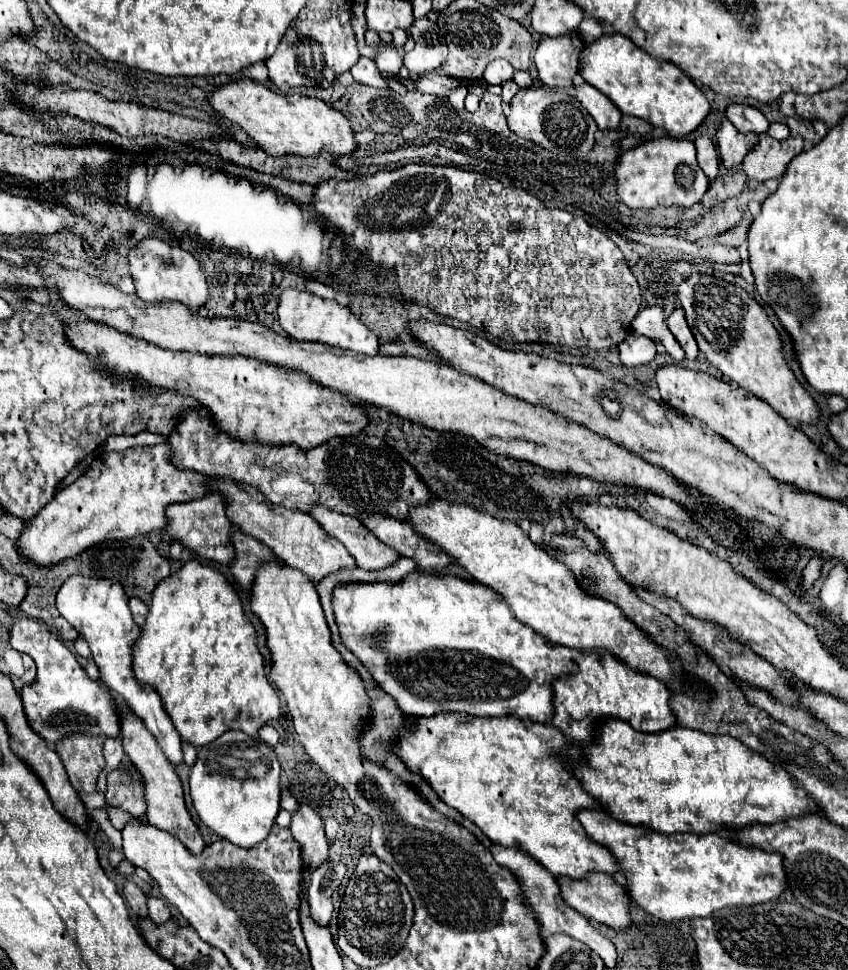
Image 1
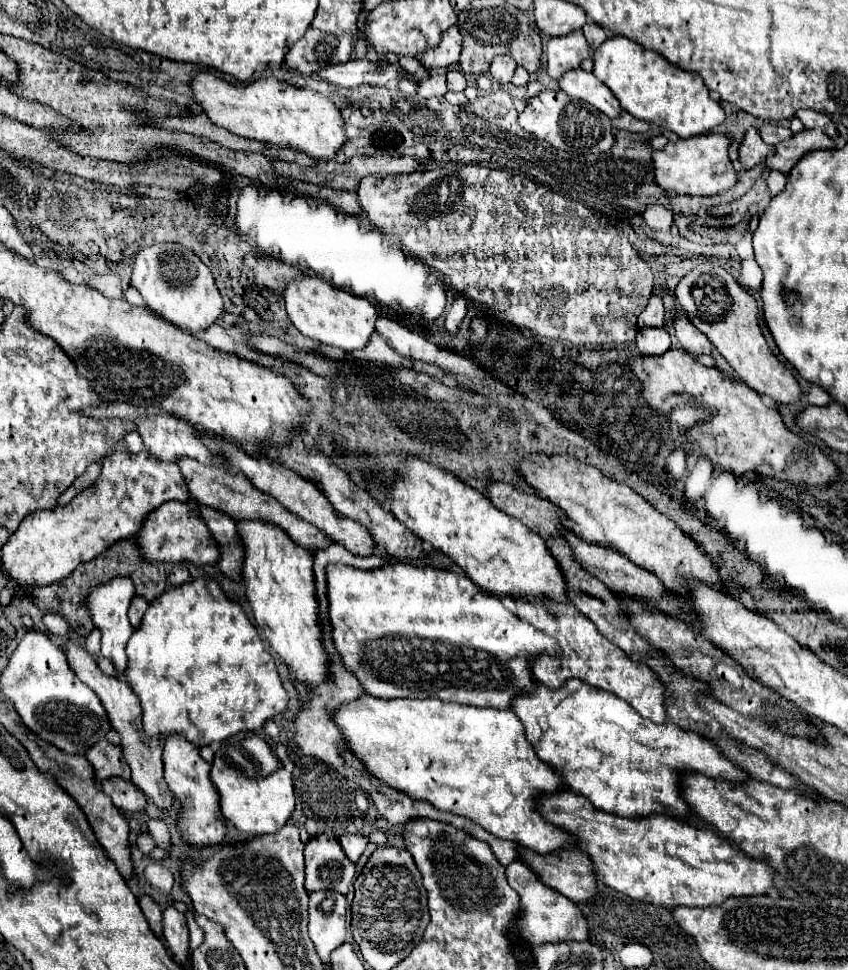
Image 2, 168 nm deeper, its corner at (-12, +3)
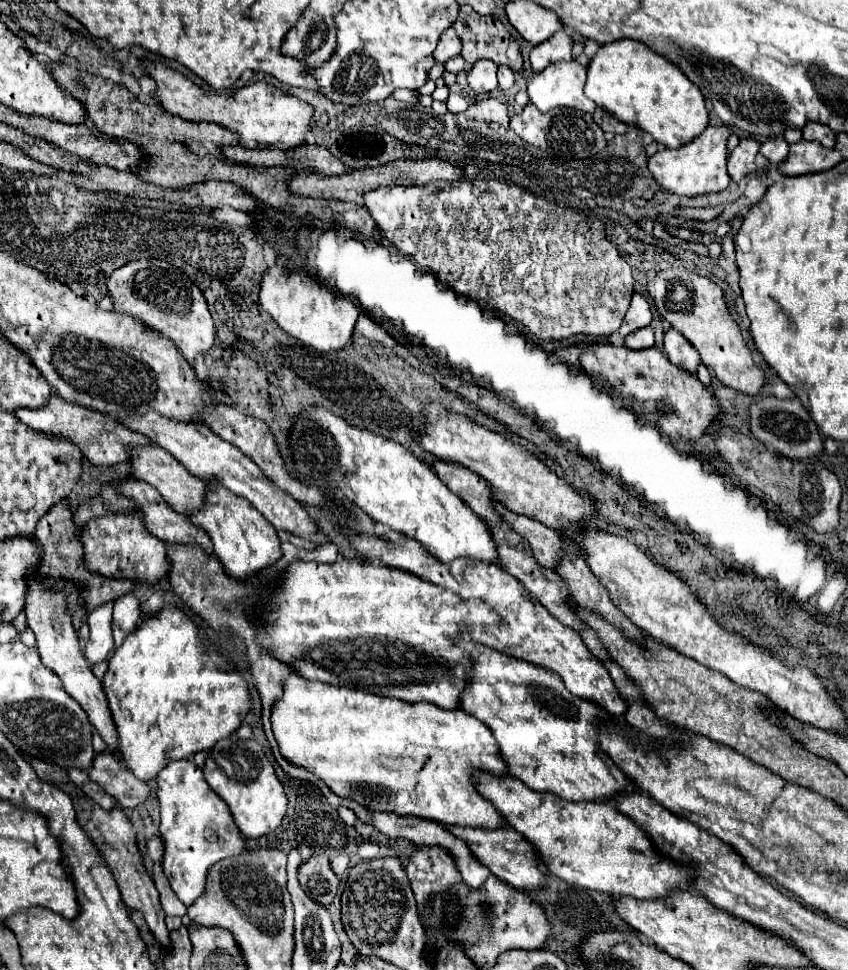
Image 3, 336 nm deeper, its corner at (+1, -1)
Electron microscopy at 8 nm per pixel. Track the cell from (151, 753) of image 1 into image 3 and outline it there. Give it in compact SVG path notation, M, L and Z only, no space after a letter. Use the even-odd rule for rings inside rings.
M36 579L30 583L28 599L24 603L24 613L28 619L28 627L36 635L36 647L42 657L42 663L62 679L66 693L72 695L80 703L80 707L88 713L90 723L106 741L110 753L118 755L118 731L116 731L116 725L112 723L112 713L108 707L108 699L104 697L102 681L96 679L90 663L84 659L80 651L80 641L72 627L72 619L70 619L64 595L60 591L50 591L46 583L40 583L40 579Z

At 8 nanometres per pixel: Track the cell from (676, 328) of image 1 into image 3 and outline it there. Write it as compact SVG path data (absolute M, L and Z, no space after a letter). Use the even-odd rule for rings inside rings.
M670 327L664 335L664 351L674 365L680 365L688 371L696 371L700 363L700 355L696 355L692 343L688 343L680 331L674 331L674 327Z

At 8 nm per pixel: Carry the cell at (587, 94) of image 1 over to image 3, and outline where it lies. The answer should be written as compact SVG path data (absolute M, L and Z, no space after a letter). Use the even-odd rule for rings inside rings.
M558 61L528 81L528 97L540 111L572 107L594 113L596 103L584 95L586 69L576 61Z

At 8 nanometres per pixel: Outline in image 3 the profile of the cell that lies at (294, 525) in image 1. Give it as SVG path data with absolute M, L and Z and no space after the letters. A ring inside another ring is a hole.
M146 445L146 447L136 447L132 451L132 459L130 459L130 471L134 473L134 477L138 477L140 481L156 487L160 491L160 495L164 497L164 501L178 513L194 513L198 511L204 501L206 501L206 493L208 487L204 485L202 479L194 477L188 473L188 469L184 469L184 465L180 465L166 449L156 447L156 445Z

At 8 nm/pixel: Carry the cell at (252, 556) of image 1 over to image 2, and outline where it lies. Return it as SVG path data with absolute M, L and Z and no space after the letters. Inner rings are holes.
M199 505L199 517L207 525L211 537L217 541L221 557L217 561L219 569L233 581L241 581L241 567L243 567L243 545L237 537L235 521L211 507Z

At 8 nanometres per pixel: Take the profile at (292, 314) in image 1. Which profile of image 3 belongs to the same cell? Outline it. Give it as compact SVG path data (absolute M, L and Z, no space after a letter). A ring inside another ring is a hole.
M274 265L264 273L260 303L280 329L316 351L342 349L352 339L360 315L360 309L352 301L336 297L332 291L328 291L328 287L320 287L320 283L316 283L304 269L292 271L286 265Z

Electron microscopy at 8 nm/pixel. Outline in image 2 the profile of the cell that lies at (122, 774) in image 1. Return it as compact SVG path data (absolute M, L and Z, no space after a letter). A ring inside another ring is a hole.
M109 777L101 783L101 787L113 799L113 805L127 813L143 811L147 805L147 797L137 787L123 781L121 777Z

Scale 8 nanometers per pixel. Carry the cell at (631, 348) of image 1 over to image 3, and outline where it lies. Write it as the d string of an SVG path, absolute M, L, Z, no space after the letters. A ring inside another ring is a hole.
M644 327L640 331L634 331L632 335L628 335L624 339L624 343L626 343L628 349L634 349L634 351L650 349L650 347L654 347L654 331L650 327Z

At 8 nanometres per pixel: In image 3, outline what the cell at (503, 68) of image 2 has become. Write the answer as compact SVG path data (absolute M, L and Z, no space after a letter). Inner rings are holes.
M482 59L480 63L476 63L470 73L468 73L468 85L476 91L476 93L490 93L494 89L498 89L498 79L496 79L496 63L492 63L490 59Z

